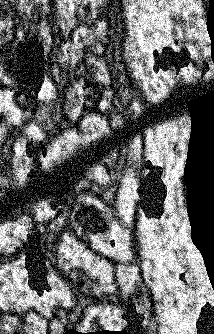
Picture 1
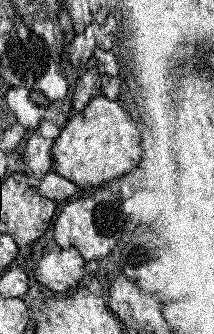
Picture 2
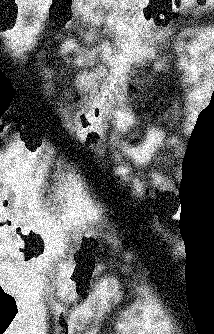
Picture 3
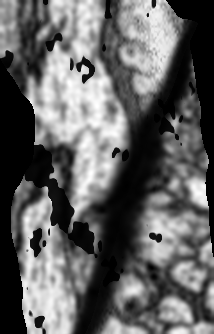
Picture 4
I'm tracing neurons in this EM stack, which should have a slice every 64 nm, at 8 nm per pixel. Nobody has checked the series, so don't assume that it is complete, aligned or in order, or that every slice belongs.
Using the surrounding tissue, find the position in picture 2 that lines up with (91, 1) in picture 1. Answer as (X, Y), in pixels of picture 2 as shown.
(102, 0)

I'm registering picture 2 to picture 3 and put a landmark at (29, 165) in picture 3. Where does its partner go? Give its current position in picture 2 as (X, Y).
(199, 152)

